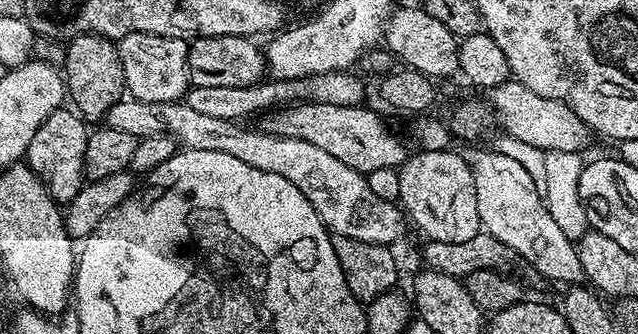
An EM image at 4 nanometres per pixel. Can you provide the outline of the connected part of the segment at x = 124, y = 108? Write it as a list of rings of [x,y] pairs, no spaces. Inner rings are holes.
[[[124,97],[115,102],[113,109],[109,109],[105,123],[113,129],[121,129],[121,133],[134,135],[136,140],[150,135],[171,135],[176,144],[182,145],[186,150],[229,153],[229,157],[237,157],[237,161],[253,165],[253,169],[277,173],[280,177],[285,177],[285,181],[293,181],[293,185],[297,185],[297,189],[305,193],[305,201],[313,205],[332,235],[388,245],[395,245],[403,235],[404,212],[395,203],[381,201],[381,197],[377,197],[377,193],[369,189],[364,172],[349,169],[345,161],[337,161],[337,157],[324,153],[317,145],[309,145],[309,141],[270,135],[262,129],[246,131],[239,127],[243,125],[236,125],[232,120],[197,113],[186,101],[150,103]]]

